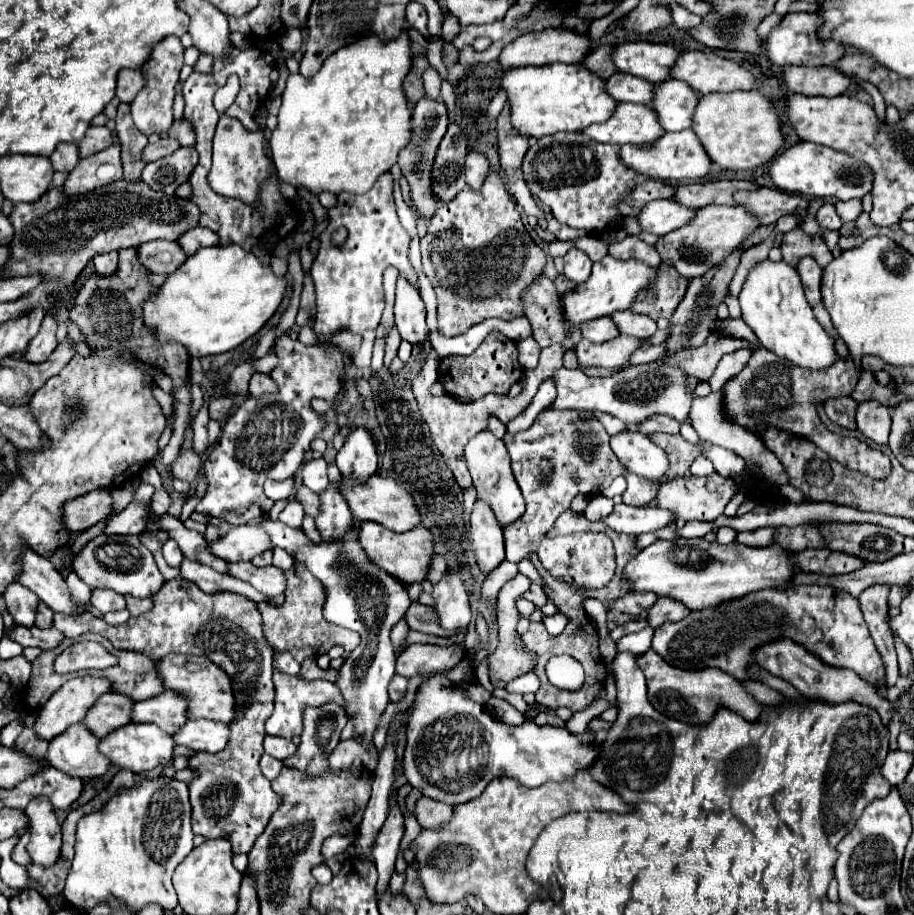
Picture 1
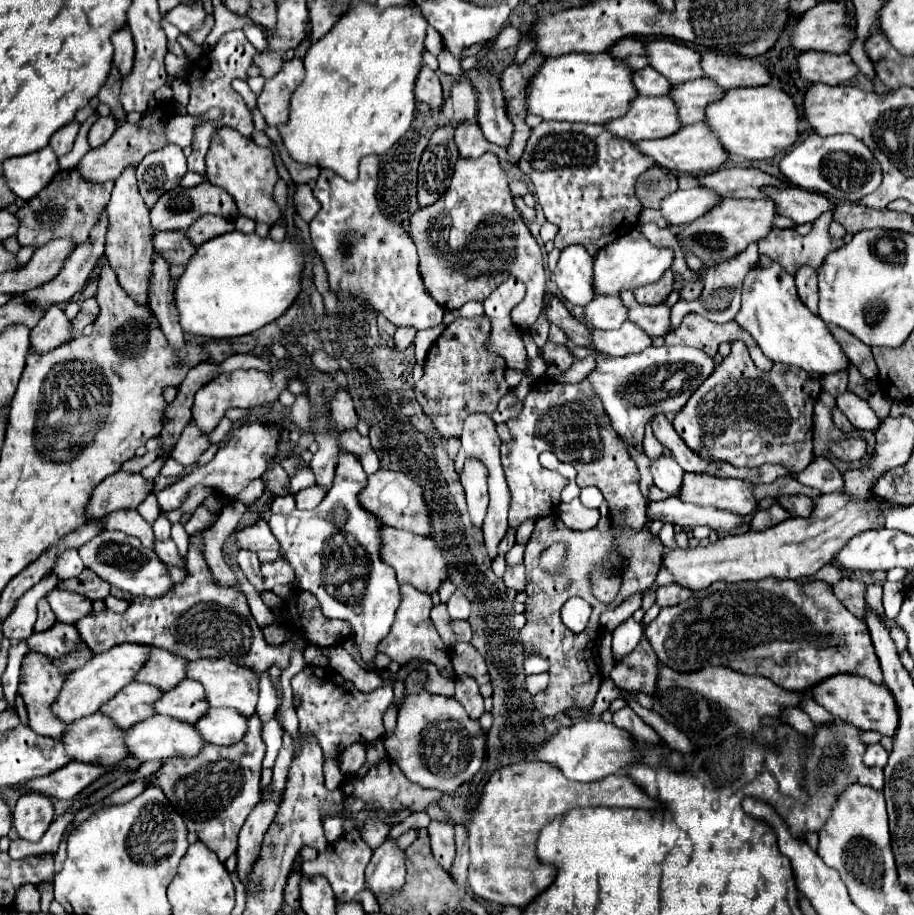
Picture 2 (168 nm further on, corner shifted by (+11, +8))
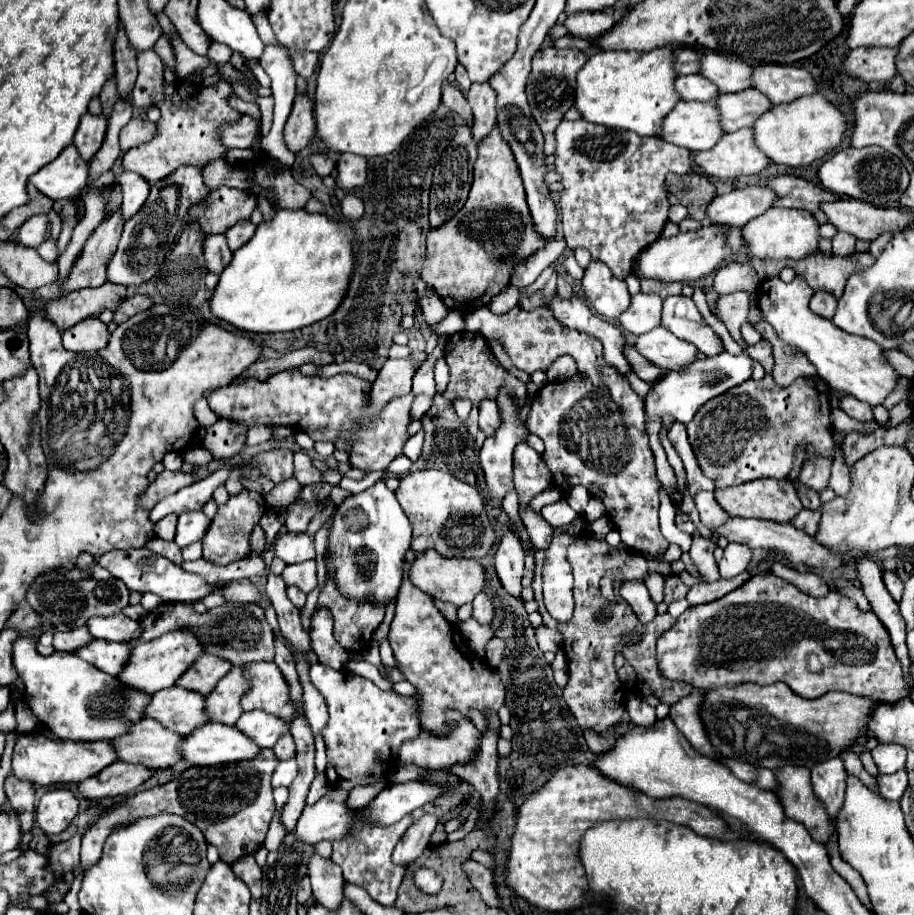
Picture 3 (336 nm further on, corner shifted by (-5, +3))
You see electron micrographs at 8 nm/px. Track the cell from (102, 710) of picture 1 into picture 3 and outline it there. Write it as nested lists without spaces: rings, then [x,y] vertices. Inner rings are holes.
[[[180,686],[156,692],[148,704],[146,716],[176,730],[180,736],[188,736],[210,722],[210,716],[206,714],[206,696]]]

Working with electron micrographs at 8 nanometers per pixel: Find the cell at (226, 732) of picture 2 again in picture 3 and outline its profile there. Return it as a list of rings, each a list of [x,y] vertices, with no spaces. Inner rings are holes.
[[[264,710],[244,712],[236,722],[236,726],[244,734],[248,734],[254,742],[260,742],[260,748],[274,748],[276,740],[286,732],[290,732],[290,722]]]

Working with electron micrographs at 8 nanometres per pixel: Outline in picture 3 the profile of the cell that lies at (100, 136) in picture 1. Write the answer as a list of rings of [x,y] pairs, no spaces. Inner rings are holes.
[[[134,116],[132,122],[128,122],[128,126],[124,126],[124,130],[120,132],[120,146],[122,150],[130,150],[134,146],[150,142],[156,136],[156,132],[158,130],[154,122],[150,122],[148,118]]]

